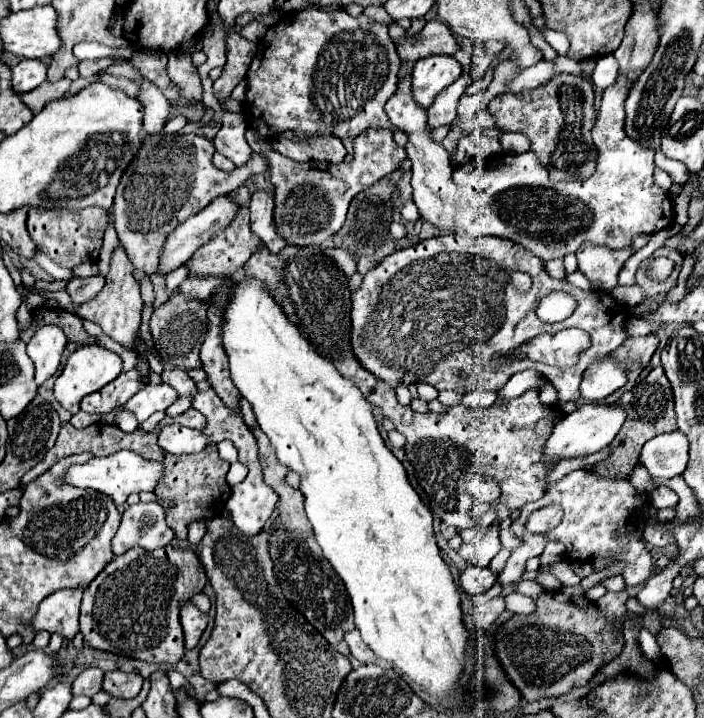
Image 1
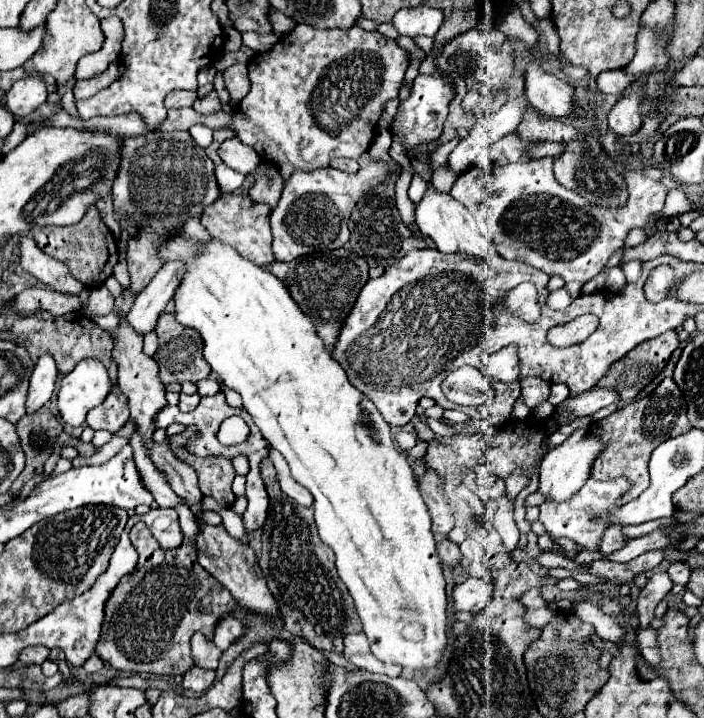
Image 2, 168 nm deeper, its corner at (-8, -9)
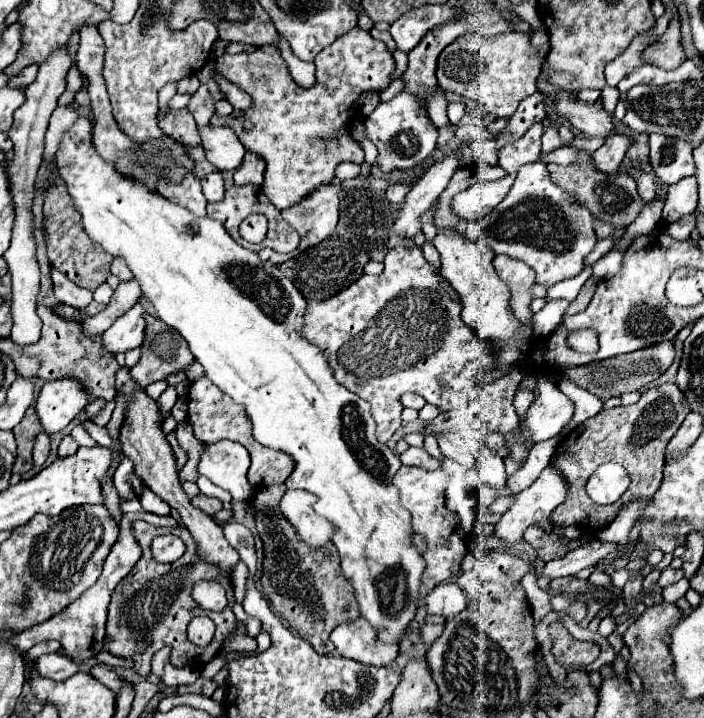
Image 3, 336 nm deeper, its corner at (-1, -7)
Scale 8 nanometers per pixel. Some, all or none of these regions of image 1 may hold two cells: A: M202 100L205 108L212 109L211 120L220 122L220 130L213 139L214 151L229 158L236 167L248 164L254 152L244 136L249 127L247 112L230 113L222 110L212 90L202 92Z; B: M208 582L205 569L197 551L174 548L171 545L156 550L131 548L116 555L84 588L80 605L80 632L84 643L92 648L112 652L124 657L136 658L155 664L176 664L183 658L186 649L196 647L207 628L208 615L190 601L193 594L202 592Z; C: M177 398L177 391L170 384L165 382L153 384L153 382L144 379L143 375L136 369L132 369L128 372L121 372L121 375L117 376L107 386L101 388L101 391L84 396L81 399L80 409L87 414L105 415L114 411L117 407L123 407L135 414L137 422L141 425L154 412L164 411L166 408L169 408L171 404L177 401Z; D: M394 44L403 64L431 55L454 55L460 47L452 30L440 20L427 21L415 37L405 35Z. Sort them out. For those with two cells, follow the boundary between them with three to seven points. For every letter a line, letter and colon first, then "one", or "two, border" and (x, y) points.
A: one
B: two, border (189, 601), (185, 600), (179, 606), (178, 612), (185, 649)
C: two, border (147, 381), (134, 394), (123, 407)
D: one

